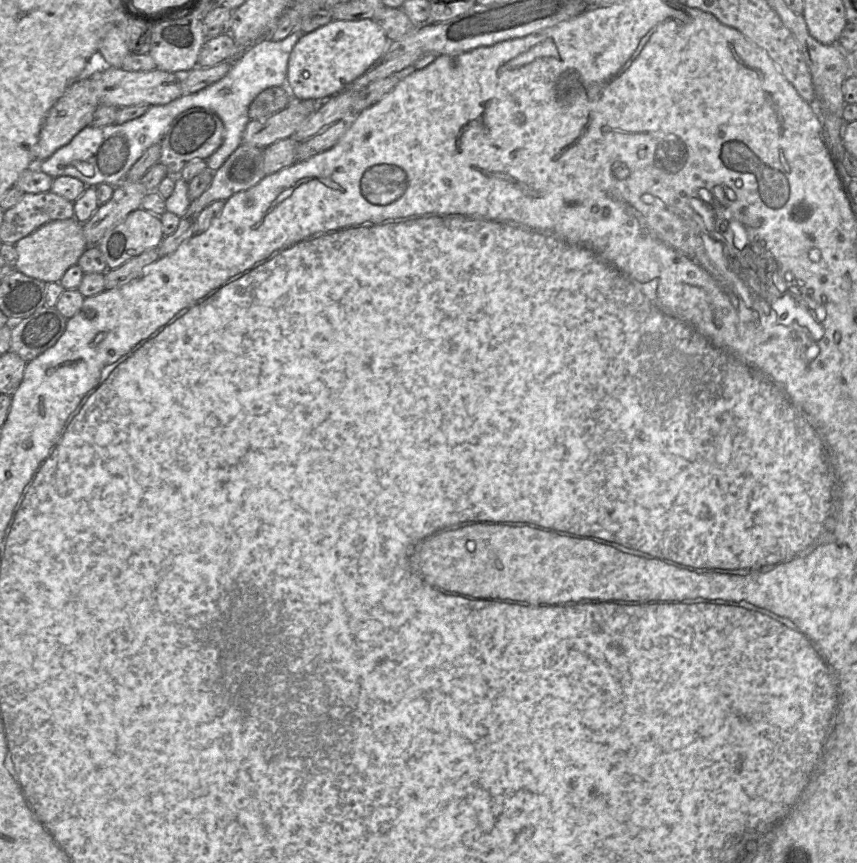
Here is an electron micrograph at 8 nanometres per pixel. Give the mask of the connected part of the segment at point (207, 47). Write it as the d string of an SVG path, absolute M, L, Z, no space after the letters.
M230 33L208 38L198 56L198 67L211 67L234 59L247 48L239 48Z

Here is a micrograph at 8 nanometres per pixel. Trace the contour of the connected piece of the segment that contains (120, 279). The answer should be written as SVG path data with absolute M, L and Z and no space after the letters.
M151 248L133 257L118 268L105 272L105 290L118 288L140 277L160 258L158 248Z

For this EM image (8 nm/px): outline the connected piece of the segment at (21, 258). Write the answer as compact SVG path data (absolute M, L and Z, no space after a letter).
M73 217L44 224L16 242L15 248L17 251L15 270L46 283L52 283L59 282L65 272L78 263L88 248L88 243L84 236L83 224Z

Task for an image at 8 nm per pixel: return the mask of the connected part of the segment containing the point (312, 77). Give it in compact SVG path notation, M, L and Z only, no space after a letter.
M372 19L332 20L312 32L303 34L297 41L288 60L286 87L298 100L325 101L348 89L353 81L363 75L383 55L389 42L385 31Z

